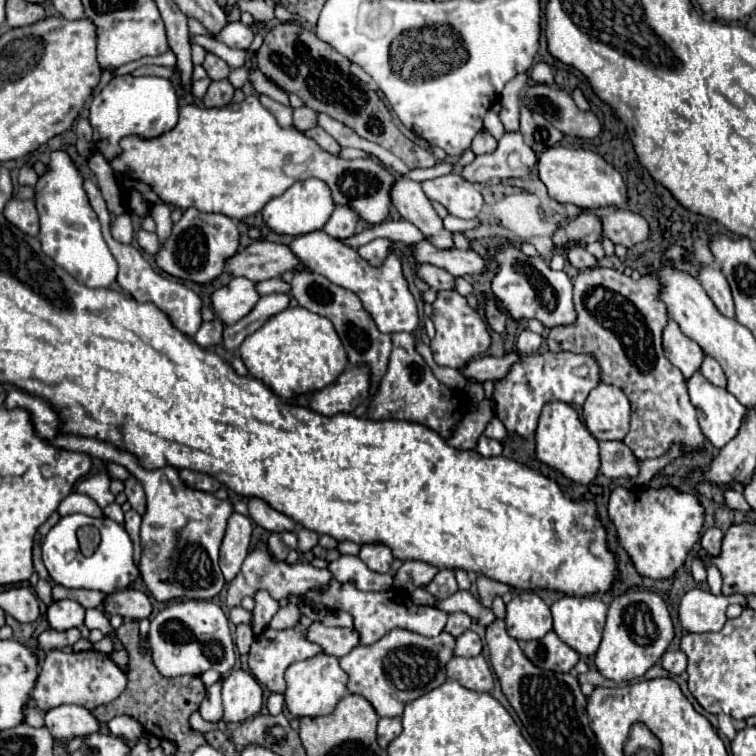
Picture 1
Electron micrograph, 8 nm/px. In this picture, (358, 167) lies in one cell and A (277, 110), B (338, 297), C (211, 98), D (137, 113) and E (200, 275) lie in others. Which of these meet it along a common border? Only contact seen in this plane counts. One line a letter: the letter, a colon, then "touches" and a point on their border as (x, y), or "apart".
A: touches (272, 114)
B: apart
C: touches (216, 107)
D: touches (145, 139)
E: touches (211, 212)

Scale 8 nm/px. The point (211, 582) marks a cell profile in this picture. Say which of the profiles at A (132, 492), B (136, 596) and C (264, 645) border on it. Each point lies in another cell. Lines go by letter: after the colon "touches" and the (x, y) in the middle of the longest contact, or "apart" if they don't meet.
A: touches (143, 490)
B: touches (148, 593)
C: apart

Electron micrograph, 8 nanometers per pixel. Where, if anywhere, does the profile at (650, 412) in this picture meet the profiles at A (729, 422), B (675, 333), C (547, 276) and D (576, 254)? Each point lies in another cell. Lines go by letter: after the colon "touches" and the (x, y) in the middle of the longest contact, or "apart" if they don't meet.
A: touches (695, 411)
B: touches (666, 356)
C: touches (573, 308)
D: touches (588, 268)

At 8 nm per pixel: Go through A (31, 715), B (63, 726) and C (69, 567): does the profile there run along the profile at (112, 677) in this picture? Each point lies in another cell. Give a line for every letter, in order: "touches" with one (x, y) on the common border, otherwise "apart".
A: touches (38, 708)
B: touches (70, 703)
C: apart

